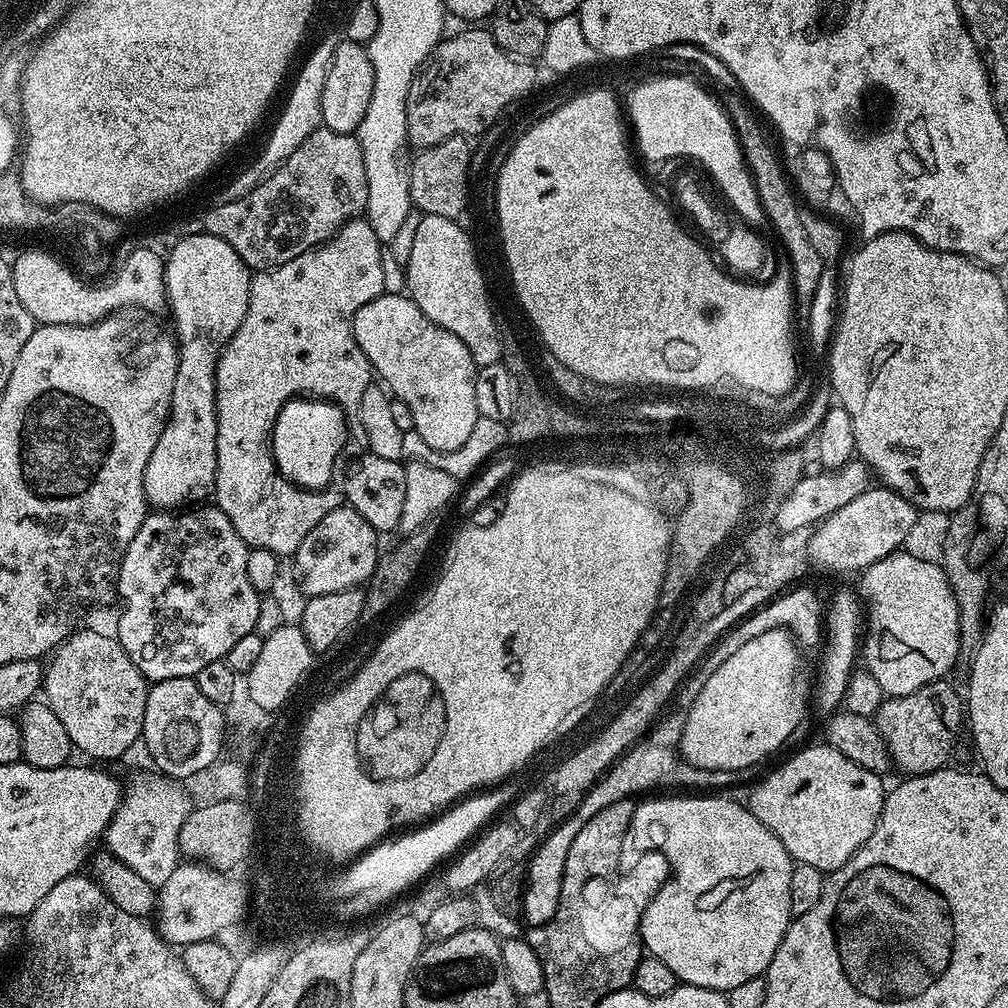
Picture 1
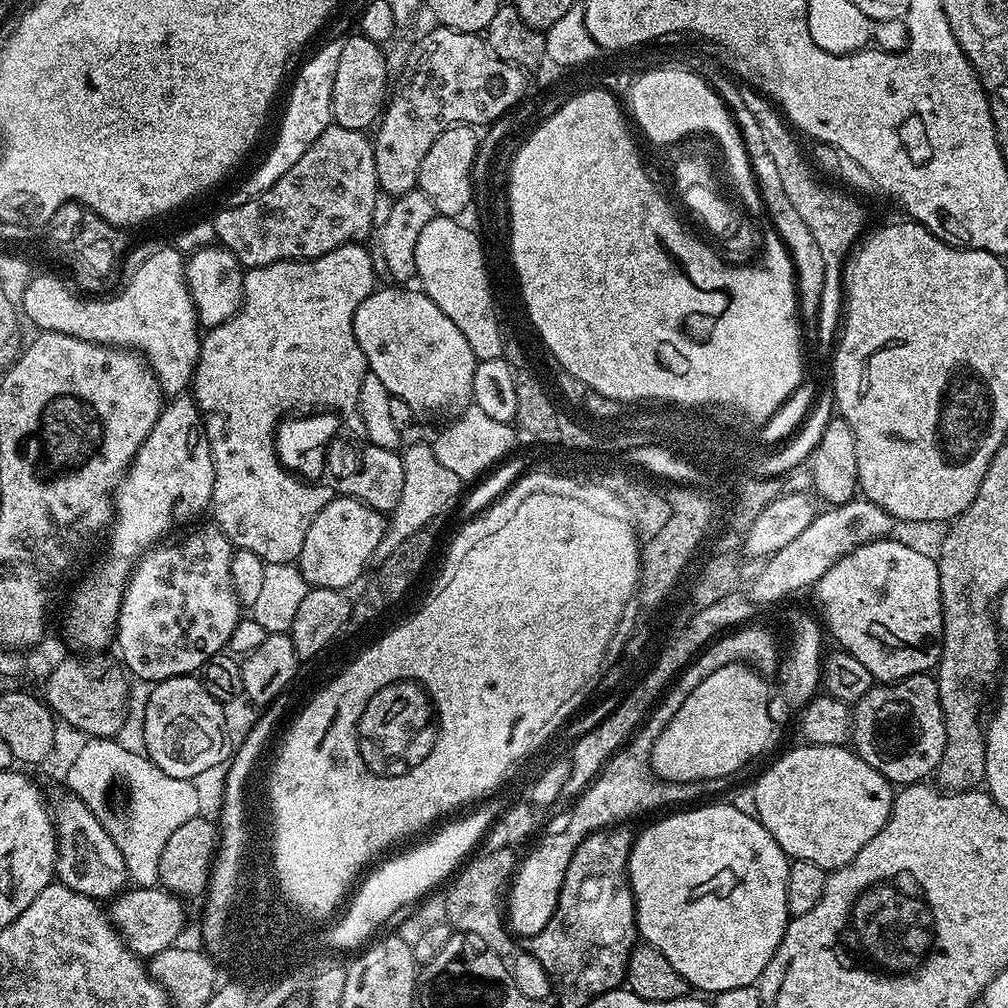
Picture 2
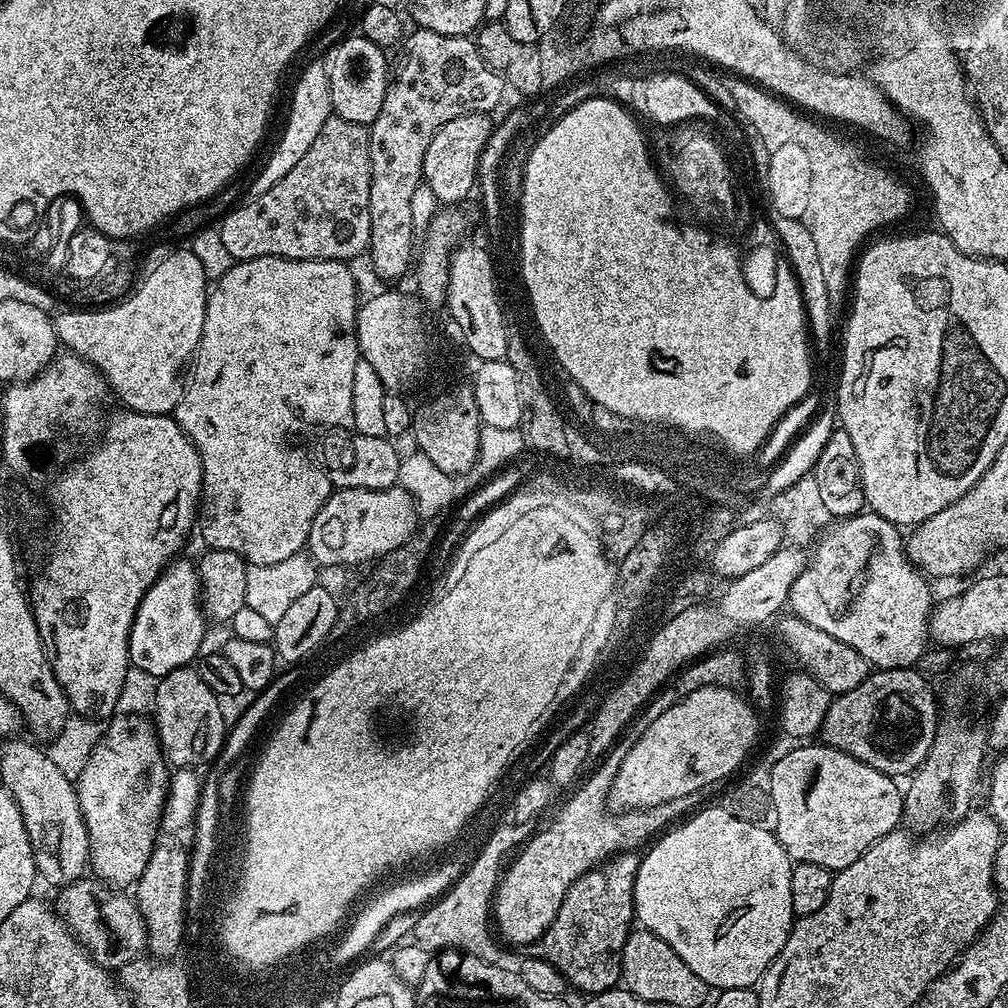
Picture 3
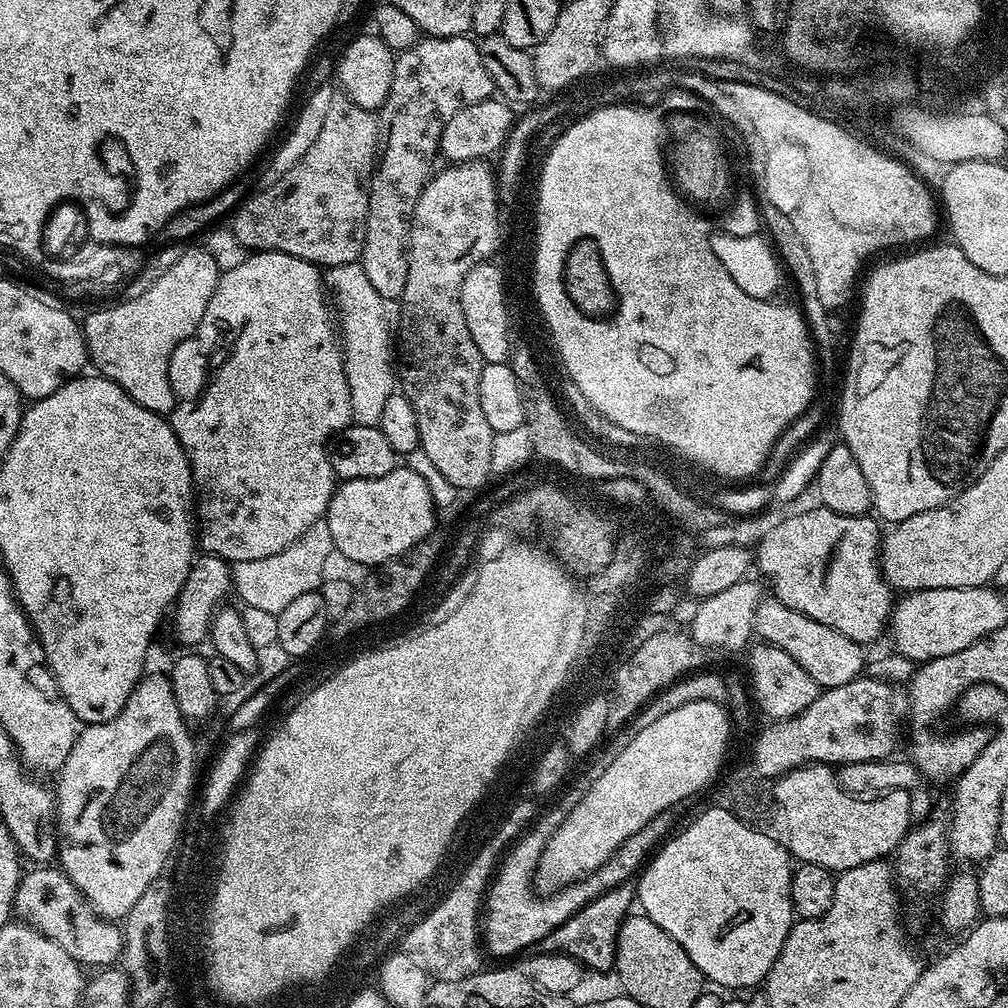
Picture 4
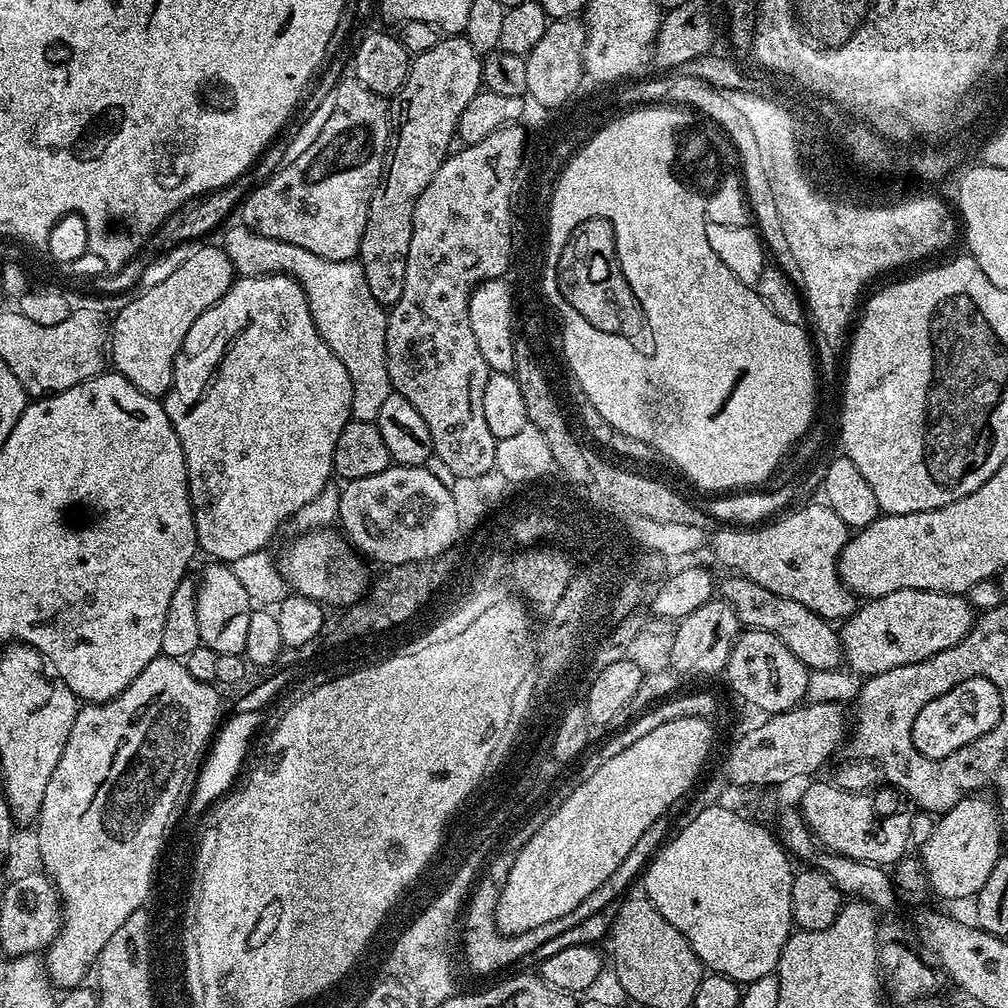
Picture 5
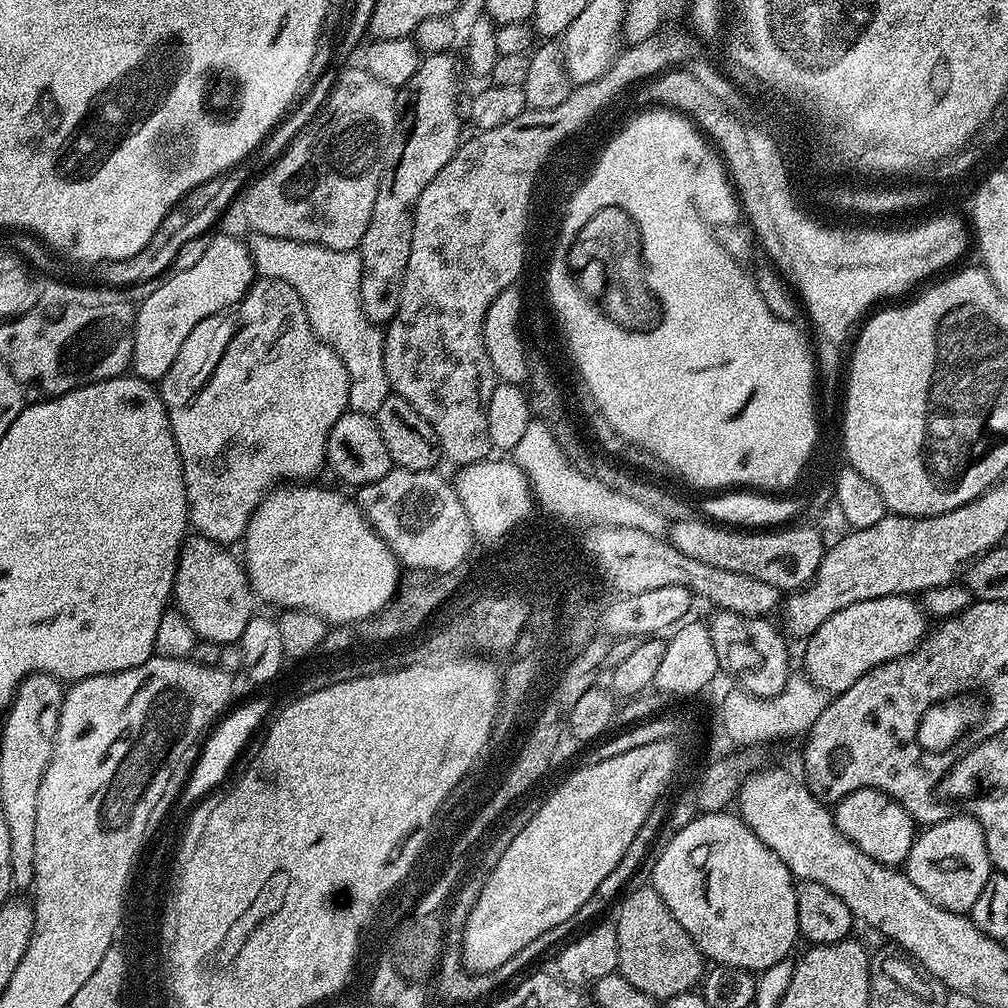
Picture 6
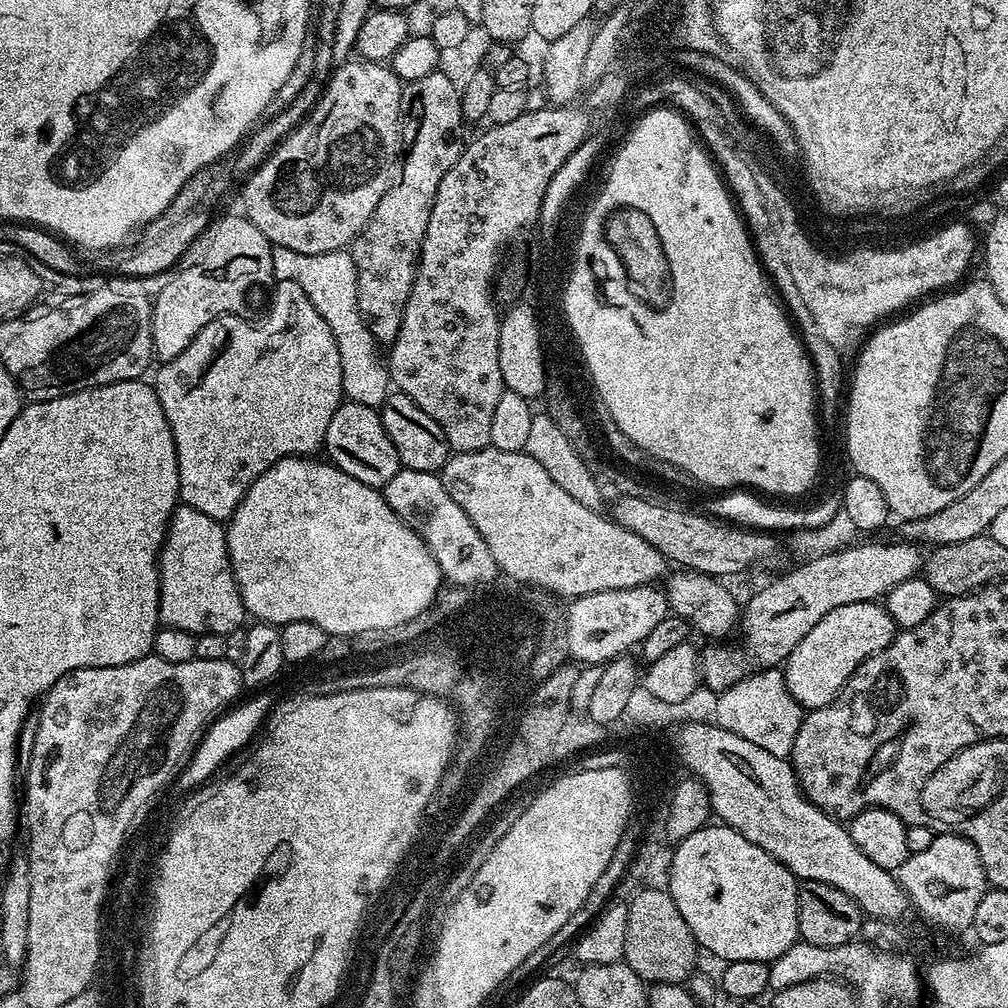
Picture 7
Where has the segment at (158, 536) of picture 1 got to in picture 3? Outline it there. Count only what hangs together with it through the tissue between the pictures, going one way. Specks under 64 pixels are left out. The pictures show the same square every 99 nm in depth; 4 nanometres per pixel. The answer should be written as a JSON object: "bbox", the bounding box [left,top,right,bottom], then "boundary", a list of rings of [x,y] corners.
{"bbox":[128,559,206,677],"boundary":[[[184,559],[173,560],[152,583],[140,603],[130,632],[128,659],[131,666],[156,677],[189,667],[201,655],[200,647],[204,644],[206,617],[200,599],[200,573],[193,561],[191,564]]]}

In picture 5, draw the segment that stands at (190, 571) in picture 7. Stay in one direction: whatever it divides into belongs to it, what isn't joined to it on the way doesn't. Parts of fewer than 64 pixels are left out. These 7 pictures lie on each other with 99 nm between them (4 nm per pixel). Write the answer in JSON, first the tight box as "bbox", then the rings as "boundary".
{"bbox":[196,562,254,656],"boundary":[[[208,562],[204,573],[198,576],[196,597],[198,598],[198,634],[201,645],[218,654],[243,656],[254,601],[242,583],[238,582],[237,575],[234,574],[231,566],[224,562]]]}

